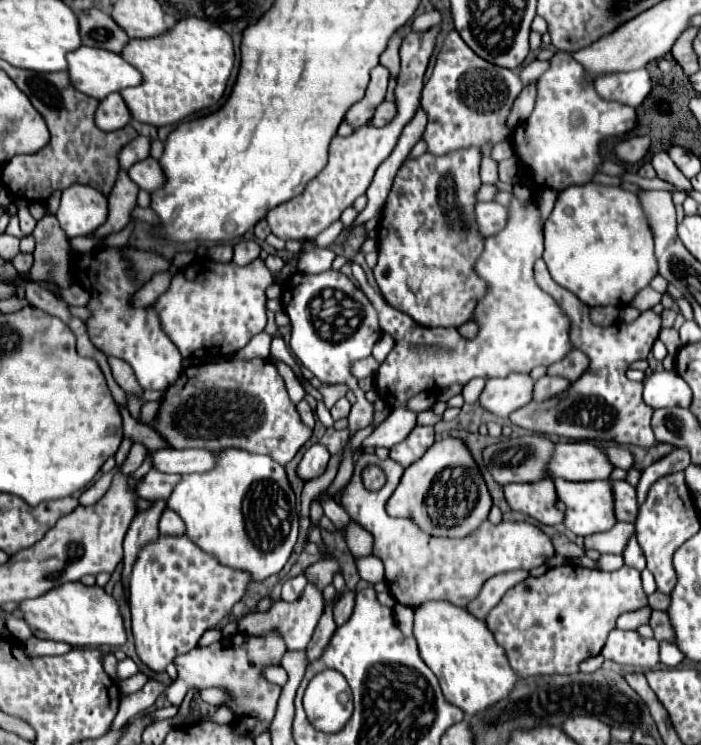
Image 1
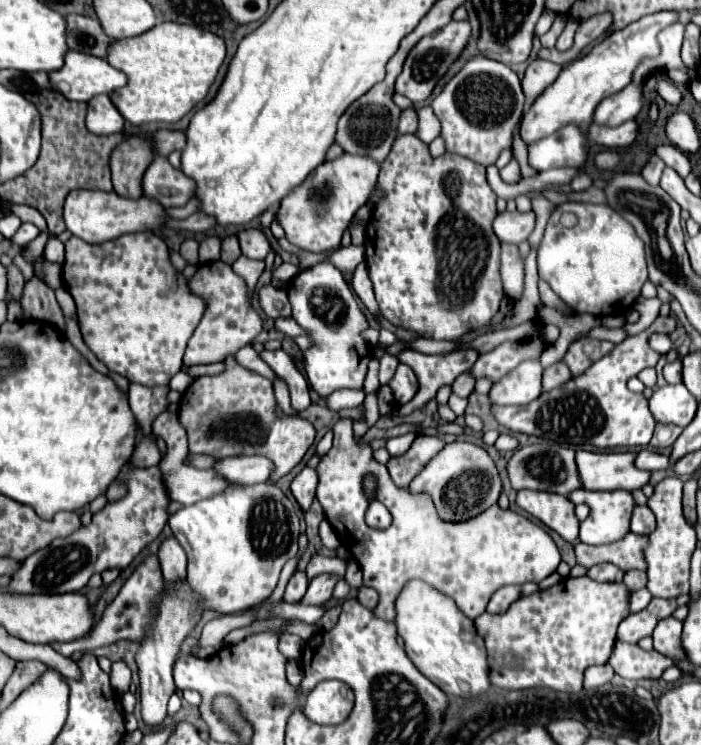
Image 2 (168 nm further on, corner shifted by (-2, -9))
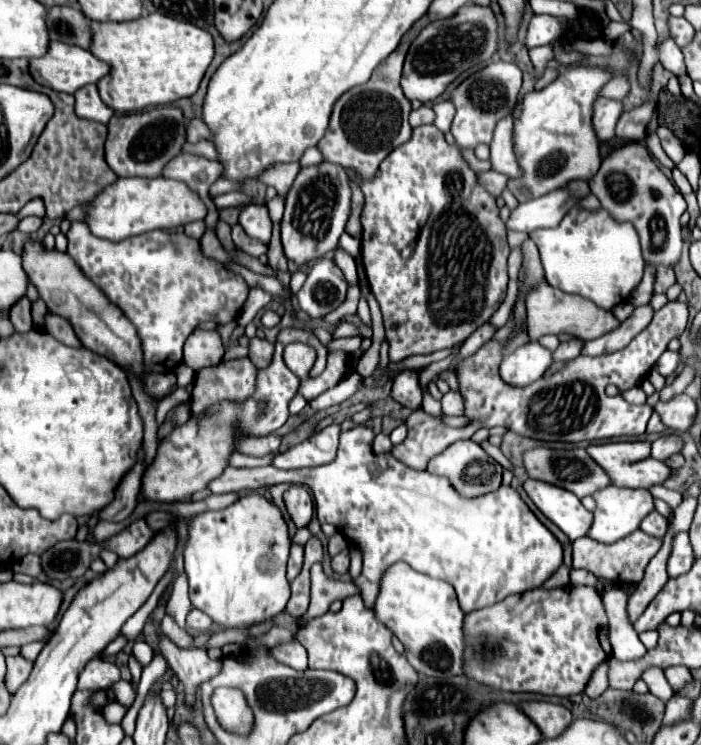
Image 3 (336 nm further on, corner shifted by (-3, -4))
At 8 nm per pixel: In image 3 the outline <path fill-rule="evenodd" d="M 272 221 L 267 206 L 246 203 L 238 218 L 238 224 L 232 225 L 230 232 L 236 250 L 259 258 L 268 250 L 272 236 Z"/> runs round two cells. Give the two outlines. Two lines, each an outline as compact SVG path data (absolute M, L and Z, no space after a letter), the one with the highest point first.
M246 203L240 212L238 224L250 239L261 241L264 245L269 244L272 236L272 221L267 206Z
M239 224L232 225L230 232L236 250L240 250L242 253L246 253L246 255L259 258L259 256L264 255L268 250L268 245L264 245L261 241L256 241L246 236L245 231L243 231Z

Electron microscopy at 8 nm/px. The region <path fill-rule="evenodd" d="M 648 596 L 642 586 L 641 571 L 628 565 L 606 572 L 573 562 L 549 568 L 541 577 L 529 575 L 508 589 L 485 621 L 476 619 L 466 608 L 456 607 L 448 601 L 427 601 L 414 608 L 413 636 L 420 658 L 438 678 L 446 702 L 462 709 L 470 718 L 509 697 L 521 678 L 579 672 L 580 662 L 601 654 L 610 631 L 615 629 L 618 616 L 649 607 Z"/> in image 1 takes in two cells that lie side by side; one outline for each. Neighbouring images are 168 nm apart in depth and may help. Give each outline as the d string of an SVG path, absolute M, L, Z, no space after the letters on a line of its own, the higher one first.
M573 562L549 568L541 577L529 575L527 579L508 589L500 603L488 613L485 622L498 646L505 650L511 669L520 678L571 675L579 672L580 662L601 654L610 631L615 629L619 615L649 607L648 596L642 586L641 571L628 565L606 572L599 568L581 567Z
M427 601L415 607L413 636L417 642L420 658L438 678L446 702L462 709L467 718L474 717L474 714L489 709L489 706L509 697L521 680L511 669L505 650L498 646L486 622L476 619L466 611L466 608L456 607L448 601Z

